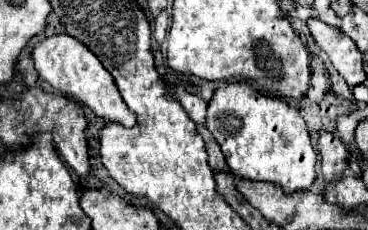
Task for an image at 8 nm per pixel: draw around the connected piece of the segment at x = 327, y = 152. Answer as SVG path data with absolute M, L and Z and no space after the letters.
M327 130L319 132L319 142L317 142L319 154L321 154L321 168L323 168L323 178L325 184L331 184L339 180L339 176L347 170L349 162L349 152L343 146L341 138L337 134L331 134Z

